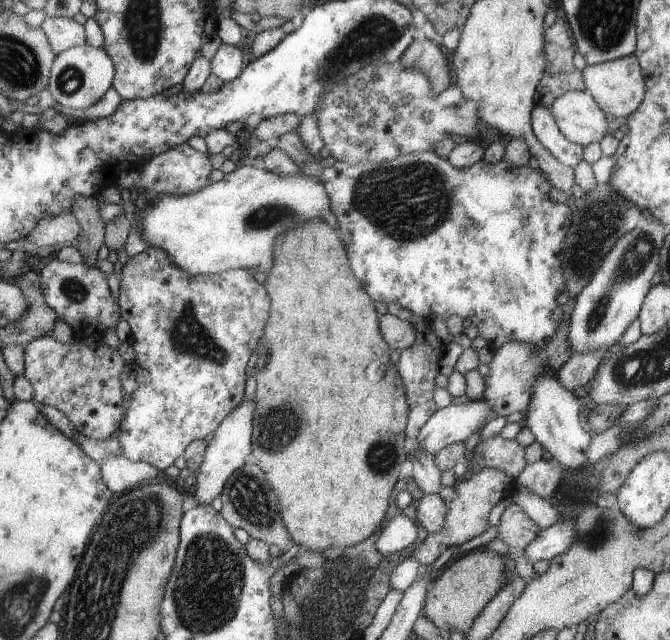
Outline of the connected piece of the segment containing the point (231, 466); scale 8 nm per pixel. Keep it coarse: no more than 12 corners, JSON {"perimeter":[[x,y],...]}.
{"perimeter":[[254,400],[218,424],[195,471],[210,504],[252,450]]}

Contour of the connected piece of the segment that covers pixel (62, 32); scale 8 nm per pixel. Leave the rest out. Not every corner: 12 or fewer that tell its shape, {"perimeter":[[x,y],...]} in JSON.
{"perimeter":[[46,16],[40,24],[54,52],[86,42],[69,17]]}

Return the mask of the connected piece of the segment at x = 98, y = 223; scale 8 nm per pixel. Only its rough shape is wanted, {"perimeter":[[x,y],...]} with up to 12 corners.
{"perimeter":[[76,195],[71,213],[81,228],[74,245],[96,267],[104,220],[95,197]]}

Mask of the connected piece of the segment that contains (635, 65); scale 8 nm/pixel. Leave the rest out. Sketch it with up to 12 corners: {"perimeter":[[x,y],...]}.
{"perimeter":[[632,54],[581,70],[584,92],[607,117],[631,115],[645,96]]}

